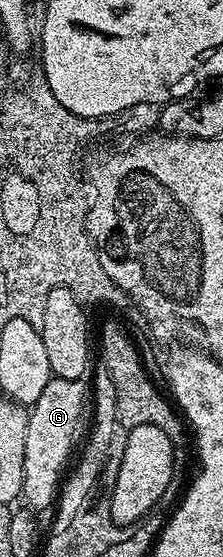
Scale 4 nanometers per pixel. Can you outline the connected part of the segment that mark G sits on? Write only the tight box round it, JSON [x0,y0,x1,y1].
[21,377,89,512]

